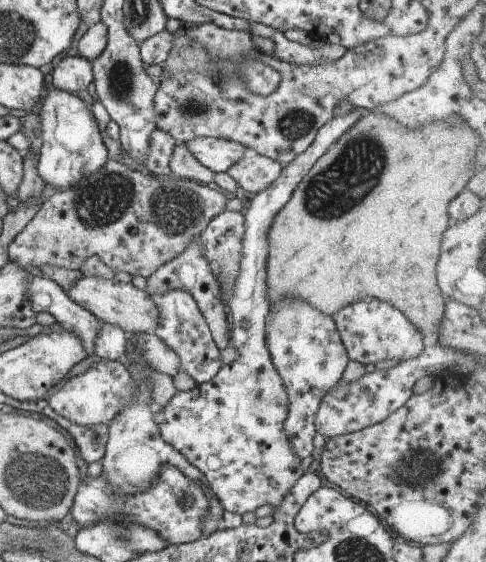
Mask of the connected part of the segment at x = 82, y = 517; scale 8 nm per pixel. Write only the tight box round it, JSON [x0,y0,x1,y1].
[71,465,208,545]

